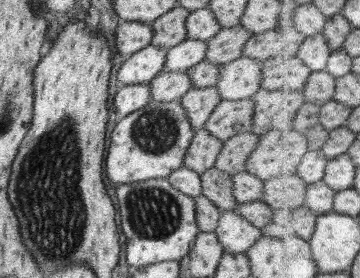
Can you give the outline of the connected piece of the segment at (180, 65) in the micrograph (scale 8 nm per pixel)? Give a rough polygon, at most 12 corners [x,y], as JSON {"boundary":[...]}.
{"boundary":[[188,40],[168,50],[167,71],[186,71],[206,60],[207,43]]}

